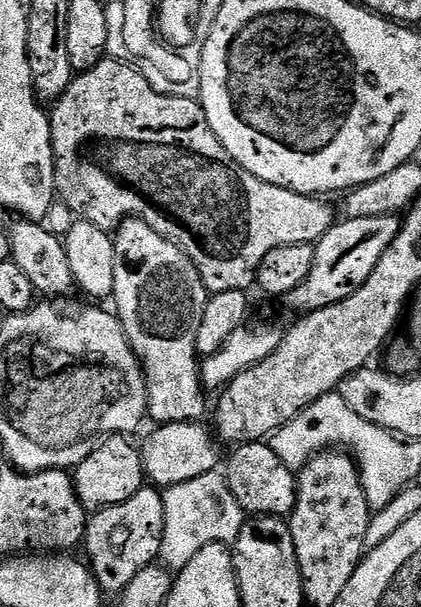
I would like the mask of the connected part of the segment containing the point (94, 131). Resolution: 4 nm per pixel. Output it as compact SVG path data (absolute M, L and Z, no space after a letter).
M105 58L90 70L79 73L73 79L72 85L65 90L63 96L55 101L50 108L52 121L52 149L54 150L54 170L56 171L56 196L59 203L72 212L73 217L90 222L102 231L111 233L119 228L120 223L126 219L141 220L150 226L162 238L177 244L181 250L194 262L202 282L208 287L209 293L238 290L239 292L251 289L256 284L256 271L260 269L262 258L270 254L270 250L278 250L278 246L294 246L295 244L315 245L334 223L332 208L327 204L327 199L319 196L303 196L289 188L274 186L270 182L262 182L254 174L250 174L233 160L232 155L218 142L214 130L210 130L210 122L206 122L206 114L199 99L178 98L167 96L150 86L139 68L120 58Z

